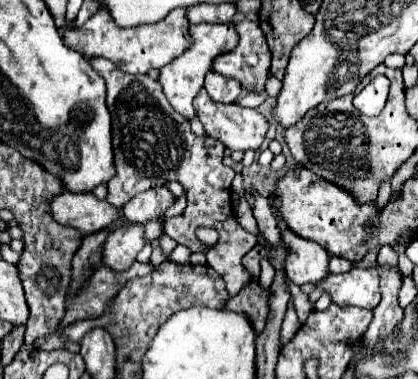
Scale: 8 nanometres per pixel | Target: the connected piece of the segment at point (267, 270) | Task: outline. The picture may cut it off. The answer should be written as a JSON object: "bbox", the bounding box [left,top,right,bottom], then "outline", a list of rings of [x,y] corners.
{"bbox":[259,259,275,288],"outline":[[[267,259],[260,261],[261,273],[259,276],[259,283],[263,288],[269,288],[275,276],[275,270]]]}

